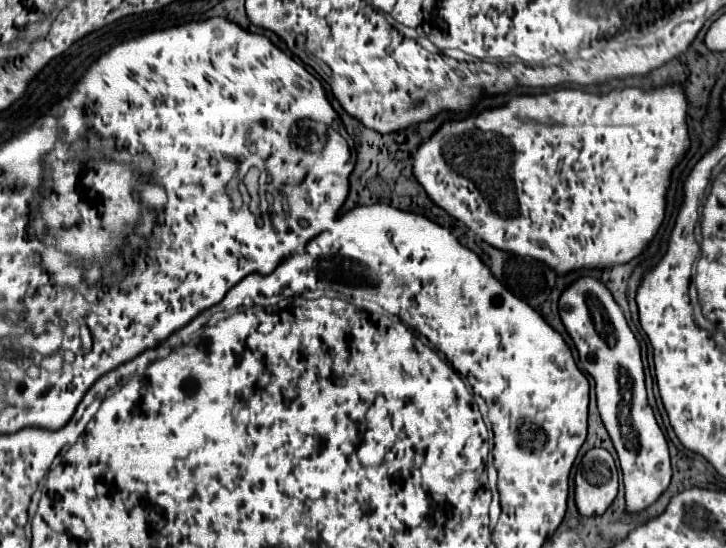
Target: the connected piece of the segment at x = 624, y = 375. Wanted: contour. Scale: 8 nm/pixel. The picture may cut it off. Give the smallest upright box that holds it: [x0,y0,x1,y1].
[559,277,671,513]

